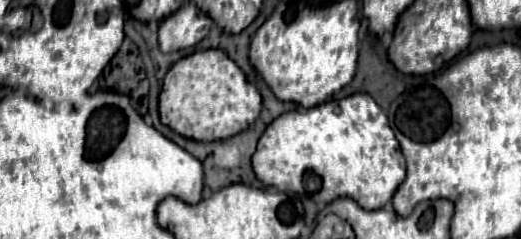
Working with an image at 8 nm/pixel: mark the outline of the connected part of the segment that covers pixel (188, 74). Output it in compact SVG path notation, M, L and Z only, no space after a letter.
M223 50L193 52L177 60L163 78L159 96L161 122L183 138L199 142L225 140L253 124L259 112L261 94Z

